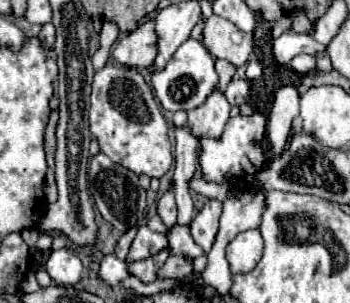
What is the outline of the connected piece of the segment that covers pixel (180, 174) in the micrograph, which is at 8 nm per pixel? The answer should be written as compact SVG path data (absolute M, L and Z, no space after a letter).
M175 126L175 186L173 194L179 208L177 222L189 226L195 214L193 200L189 194L189 180L197 168L197 138L189 126Z

